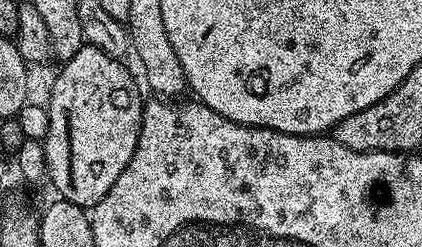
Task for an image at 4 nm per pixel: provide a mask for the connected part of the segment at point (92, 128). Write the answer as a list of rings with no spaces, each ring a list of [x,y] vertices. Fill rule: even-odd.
[[[83,46],[81,49],[79,49],[78,52],[76,52],[76,54],[74,54],[74,56],[71,59],[64,61],[64,63],[60,65],[61,73],[56,73],[56,75],[53,76],[54,88],[50,92],[50,100],[49,105],[47,107],[47,113],[49,113],[49,125],[47,125],[45,128],[45,136],[43,135],[43,143],[46,156],[46,170],[48,172],[47,180],[49,184],[53,183],[54,186],[57,187],[56,195],[60,197],[60,199],[70,200],[71,203],[77,204],[79,205],[79,207],[84,208],[86,210],[92,209],[93,205],[99,202],[99,198],[103,198],[103,194],[107,194],[107,190],[111,190],[111,186],[115,186],[115,178],[119,178],[119,174],[123,174],[123,170],[127,166],[127,162],[131,162],[131,154],[135,154],[135,146],[139,142],[139,130],[141,129],[141,110],[143,107],[143,99],[141,100],[142,89],[139,87],[139,84],[139,89],[137,89],[137,84],[135,81],[133,81],[132,74],[129,73],[128,70],[125,69],[124,66],[121,64],[124,63],[122,63],[122,61],[118,59],[118,57],[108,56],[108,54],[103,50],[99,50],[98,48],[94,48],[92,46]]]

